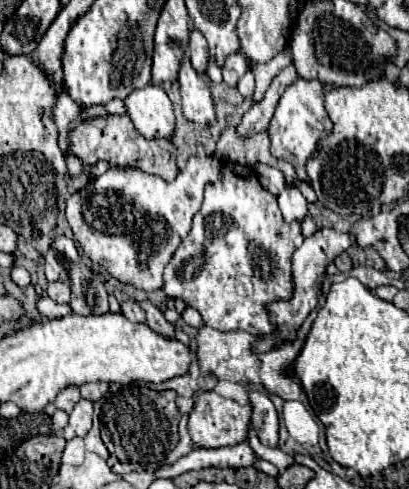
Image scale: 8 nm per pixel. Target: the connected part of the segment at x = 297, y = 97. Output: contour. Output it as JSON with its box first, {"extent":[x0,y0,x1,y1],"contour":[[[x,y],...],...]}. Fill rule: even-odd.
{"extent":[268,78,332,184],"contour":[[[300,78],[296,84],[288,86],[286,92],[282,94],[282,98],[278,100],[278,106],[276,106],[270,126],[268,126],[270,152],[278,160],[290,162],[296,168],[298,178],[302,182],[310,184],[310,178],[306,174],[306,162],[314,154],[318,140],[328,136],[330,132],[332,132],[332,122],[330,122],[330,116],[324,108],[322,84],[318,80],[302,80]]]}

